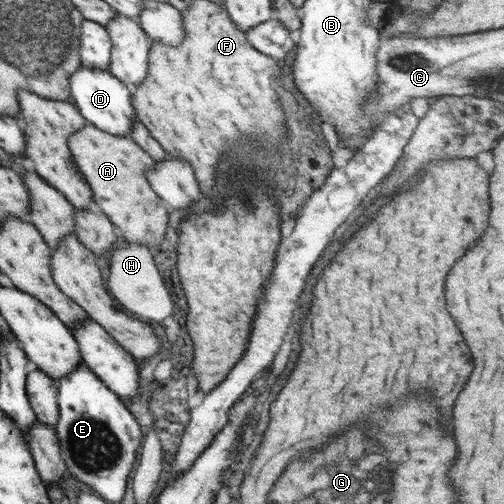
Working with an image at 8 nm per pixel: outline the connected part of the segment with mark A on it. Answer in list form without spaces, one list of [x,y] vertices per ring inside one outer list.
[[[88,122],[84,128],[73,132],[67,143],[77,167],[92,189],[94,202],[100,206],[112,224],[116,224],[116,228],[120,228],[126,242],[136,243],[146,248],[158,247],[166,232],[170,209],[154,193],[147,179],[146,174],[151,171],[155,160],[132,137],[110,134]]]

